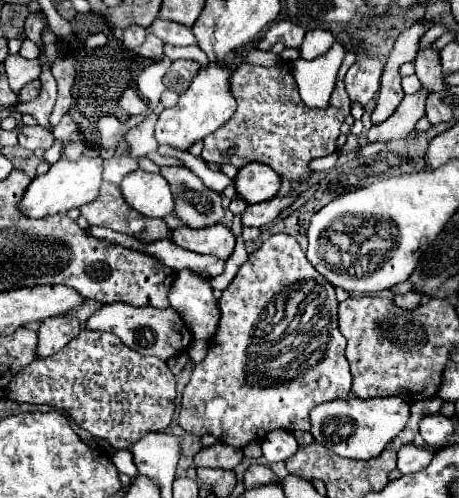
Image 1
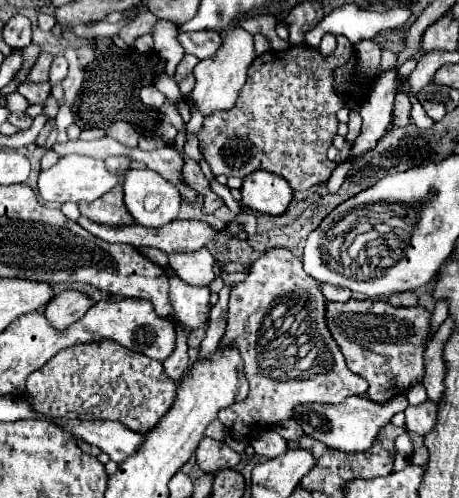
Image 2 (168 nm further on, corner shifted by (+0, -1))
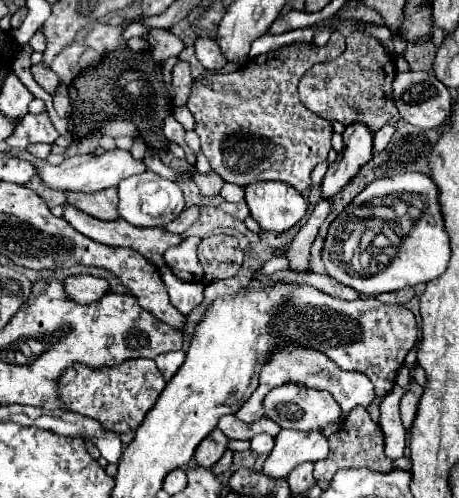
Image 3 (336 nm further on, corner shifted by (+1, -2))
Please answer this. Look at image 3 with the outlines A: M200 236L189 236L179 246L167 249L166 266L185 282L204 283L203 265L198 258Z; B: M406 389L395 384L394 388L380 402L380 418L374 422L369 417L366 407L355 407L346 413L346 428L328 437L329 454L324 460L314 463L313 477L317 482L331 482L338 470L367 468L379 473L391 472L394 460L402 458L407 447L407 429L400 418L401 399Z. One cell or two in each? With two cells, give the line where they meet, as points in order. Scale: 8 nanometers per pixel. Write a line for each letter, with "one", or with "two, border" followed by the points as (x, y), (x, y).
A: one
B: two, border (378, 422), (384, 435), (383, 451), (392, 461)

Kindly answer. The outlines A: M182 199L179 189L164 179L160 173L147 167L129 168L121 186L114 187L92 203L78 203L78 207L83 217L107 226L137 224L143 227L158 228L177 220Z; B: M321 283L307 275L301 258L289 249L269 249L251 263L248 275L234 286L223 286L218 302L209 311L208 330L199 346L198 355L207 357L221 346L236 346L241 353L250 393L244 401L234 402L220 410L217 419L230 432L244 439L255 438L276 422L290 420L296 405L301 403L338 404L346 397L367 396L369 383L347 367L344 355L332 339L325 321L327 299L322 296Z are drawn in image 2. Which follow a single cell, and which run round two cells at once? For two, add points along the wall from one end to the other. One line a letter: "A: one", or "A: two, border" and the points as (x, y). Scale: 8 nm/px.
A: two, border (122, 185), (122, 202), (135, 223)
B: two, border (232, 286), (229, 289), (226, 325), (219, 340), (220, 344)

